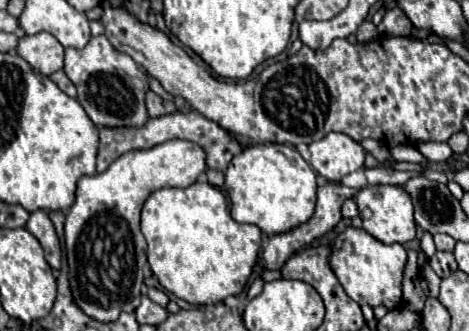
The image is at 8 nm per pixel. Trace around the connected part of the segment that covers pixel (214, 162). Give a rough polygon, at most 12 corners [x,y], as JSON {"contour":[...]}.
{"contour":[[200,112],[148,118],[138,128],[100,128],[98,172],[130,150],[172,138],[206,152],[222,172],[242,150]]}

